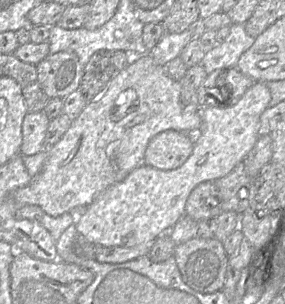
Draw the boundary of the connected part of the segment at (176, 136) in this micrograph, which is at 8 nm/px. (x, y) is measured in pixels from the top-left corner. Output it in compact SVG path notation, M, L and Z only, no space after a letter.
M163 131L149 142L143 164L163 171L176 169L188 159L193 147L194 135Z

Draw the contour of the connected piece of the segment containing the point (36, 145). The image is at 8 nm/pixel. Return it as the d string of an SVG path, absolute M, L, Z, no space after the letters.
M44 111L28 112L22 122L22 144L19 155L28 157L43 150L43 142L50 119Z

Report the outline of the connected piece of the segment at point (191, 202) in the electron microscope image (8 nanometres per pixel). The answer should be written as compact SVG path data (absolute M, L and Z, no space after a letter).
M214 181L198 184L190 193L185 204L185 215L195 221L216 218L222 213L219 191Z

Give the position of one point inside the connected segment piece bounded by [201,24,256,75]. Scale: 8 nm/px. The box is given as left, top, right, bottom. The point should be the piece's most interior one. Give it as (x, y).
(226, 54)

